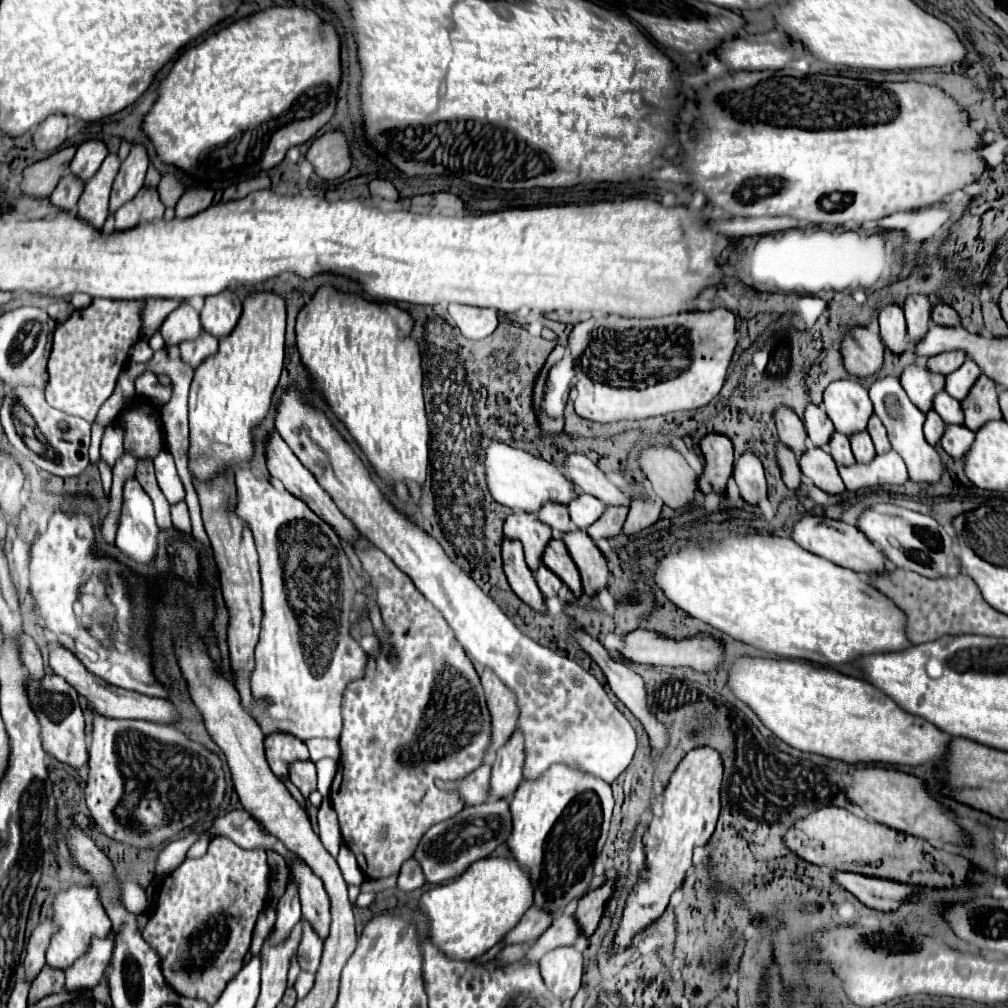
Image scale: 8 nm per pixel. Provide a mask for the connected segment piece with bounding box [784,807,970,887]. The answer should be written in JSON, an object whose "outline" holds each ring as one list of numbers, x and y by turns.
{"outline":[[822,807,804,819,798,819,786,833,784,845,808,863,826,869,854,871,862,875,876,875,896,879,902,883,952,887,964,885,968,875,968,861,960,855,934,849,928,841,898,833,896,829,856,817,840,807]]}

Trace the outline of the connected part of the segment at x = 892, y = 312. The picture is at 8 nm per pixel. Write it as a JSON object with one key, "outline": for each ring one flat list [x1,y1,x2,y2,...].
{"outline":[[896,303,884,305,880,309,878,321,880,321,880,337,884,345,894,353,906,351,906,323,904,323,902,307]]}

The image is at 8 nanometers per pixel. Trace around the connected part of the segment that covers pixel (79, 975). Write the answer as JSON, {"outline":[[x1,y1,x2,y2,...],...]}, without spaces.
{"outline":[[114,927,110,935,106,937,92,937,86,955,76,959,76,963,66,969,66,989,70,991,72,989,92,989,102,981,110,965,110,957,114,951,114,939,116,939]]}

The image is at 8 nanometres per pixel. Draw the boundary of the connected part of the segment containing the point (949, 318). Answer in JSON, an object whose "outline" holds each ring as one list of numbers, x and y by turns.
{"outline":[[946,303,934,305,930,317,932,317,932,321,934,321,936,325,944,325,944,327,954,327,954,325,960,321,958,313,956,313,950,305,946,305]]}

